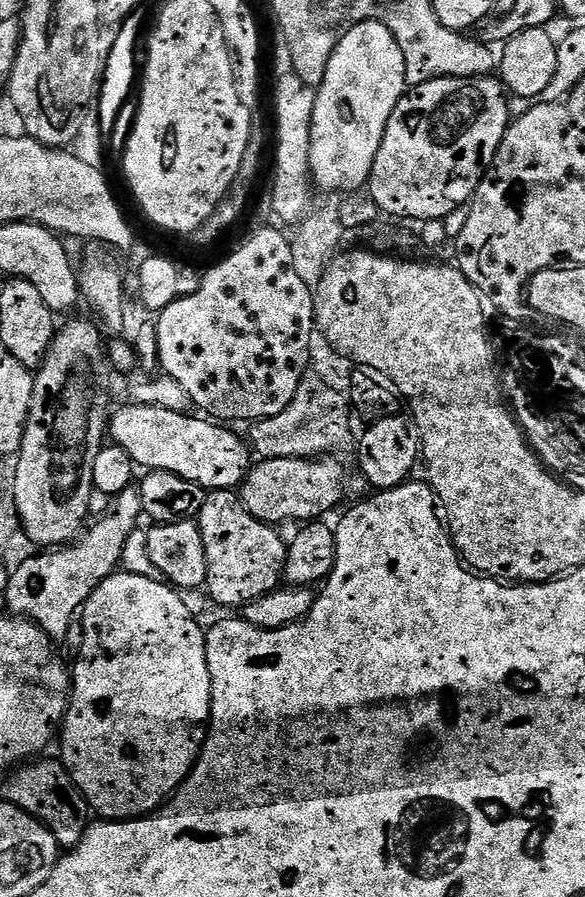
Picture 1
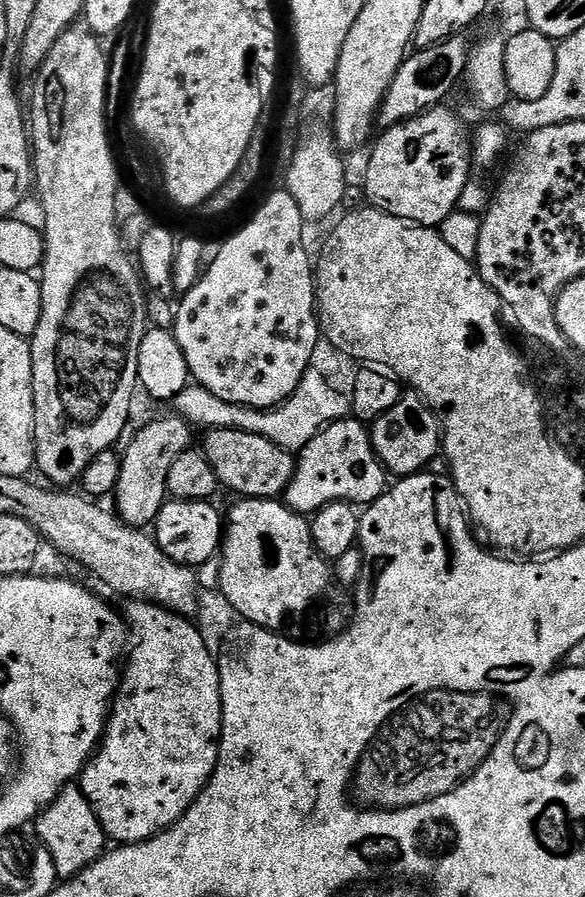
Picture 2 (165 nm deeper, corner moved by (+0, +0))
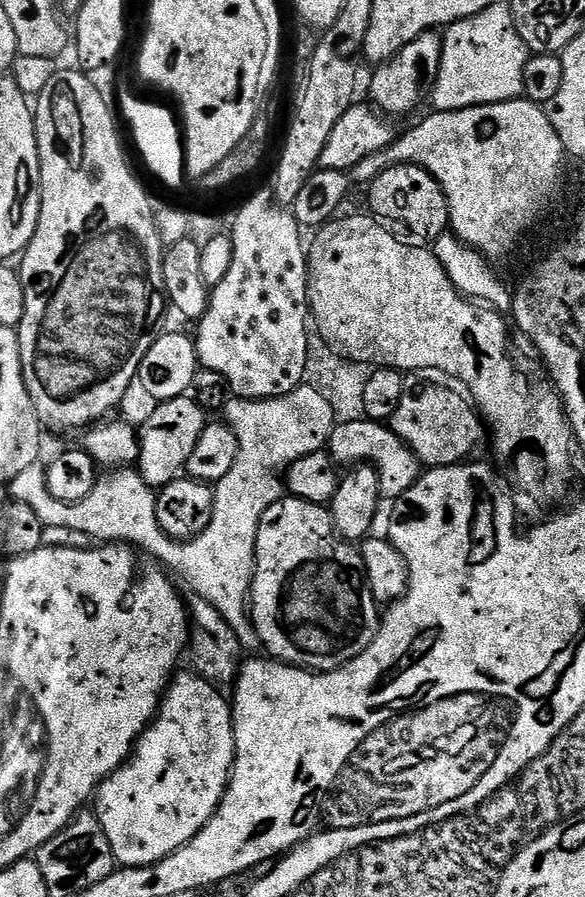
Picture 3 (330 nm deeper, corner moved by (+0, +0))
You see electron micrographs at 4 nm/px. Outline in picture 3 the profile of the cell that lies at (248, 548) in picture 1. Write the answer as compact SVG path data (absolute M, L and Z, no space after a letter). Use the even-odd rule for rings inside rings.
M288 494L283 500L274 502L274 506L270 506L270 510L266 510L256 539L256 577L252 580L250 618L252 616L260 630L260 640L268 647L267 655L269 657L297 668L306 668L316 672L332 672L336 668L342 668L354 658L358 658L358 654L362 654L366 650L366 646L370 646L370 642L374 642L382 619L382 608L376 604L379 604L378 597L372 592L368 581L363 551L355 543L345 540L340 535L332 520L332 513L325 505L315 504L309 500L300 500L297 496Z

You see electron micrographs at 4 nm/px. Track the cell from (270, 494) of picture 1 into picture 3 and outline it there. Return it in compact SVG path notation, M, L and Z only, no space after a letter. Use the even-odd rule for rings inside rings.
M361 418L337 423L332 430L332 437L328 439L327 447L337 465L359 466L371 462L380 473L380 491L383 499L388 502L399 500L400 496L406 494L406 490L410 490L410 486L414 486L414 482L418 482L422 475L420 459L402 438L398 438L398 434L393 432L387 423L378 420Z

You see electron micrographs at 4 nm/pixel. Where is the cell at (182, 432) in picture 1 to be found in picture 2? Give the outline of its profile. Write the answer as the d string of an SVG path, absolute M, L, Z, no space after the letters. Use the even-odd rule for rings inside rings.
M214 428L202 445L210 466L216 472L216 479L240 498L266 500L283 497L288 483L296 473L296 460L293 453L287 452L282 445L259 436L253 432L243 432L240 428Z

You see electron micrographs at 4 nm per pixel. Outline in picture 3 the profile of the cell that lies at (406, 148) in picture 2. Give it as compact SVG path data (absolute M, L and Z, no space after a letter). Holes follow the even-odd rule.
M399 164L386 170L380 177L371 181L368 204L373 213L384 222L409 222L415 224L422 233L443 235L450 228L450 209L439 182L417 164Z

